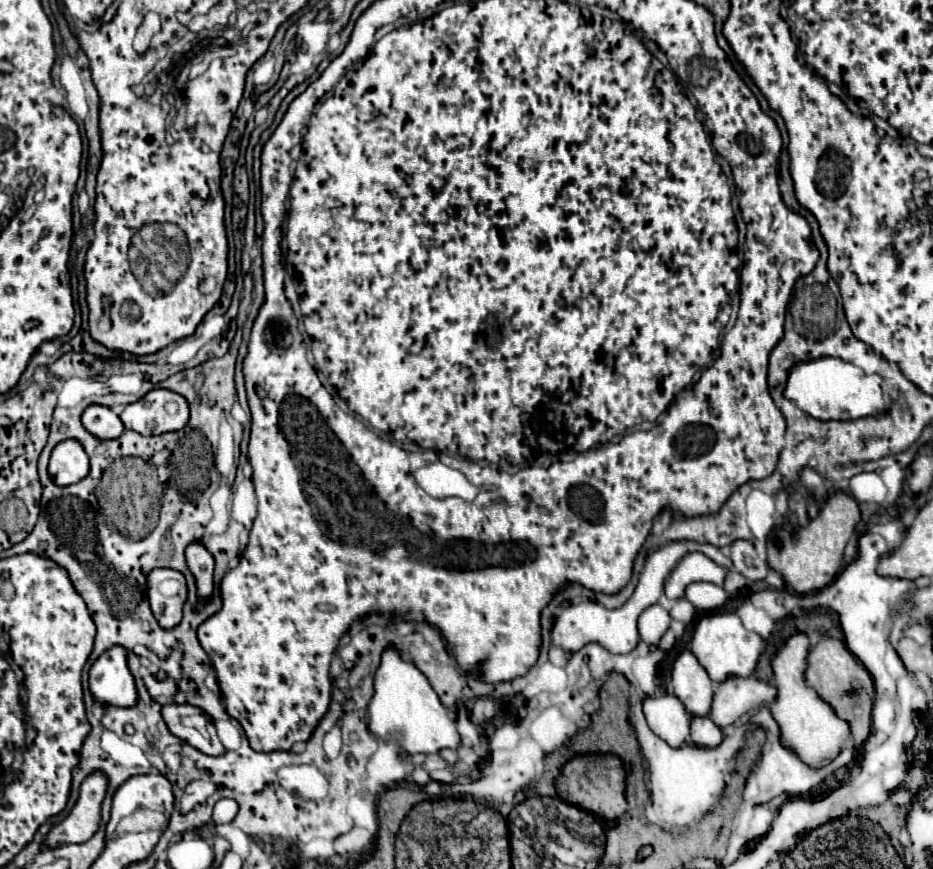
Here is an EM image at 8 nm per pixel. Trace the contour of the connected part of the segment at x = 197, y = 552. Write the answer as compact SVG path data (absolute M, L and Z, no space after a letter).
M192 543L186 549L186 561L196 577L196 589L198 589L198 603L206 605L212 597L214 585L212 585L212 575L214 575L214 557L206 551L202 543Z

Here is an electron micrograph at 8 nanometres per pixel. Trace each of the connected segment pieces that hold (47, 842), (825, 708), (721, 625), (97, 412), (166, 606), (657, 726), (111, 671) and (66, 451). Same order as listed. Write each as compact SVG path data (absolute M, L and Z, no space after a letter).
M102 773L88 775L80 787L80 797L68 817L54 825L46 839L42 841L42 847L54 849L64 843L84 843L88 841L96 831L100 823L100 805L106 795L108 781Z
M798 633L792 635L772 659L778 699L770 703L770 713L780 727L782 745L786 749L792 749L812 769L820 769L840 755L846 745L846 739L850 737L850 727L834 713L834 709L824 699L820 699L820 695L812 687L808 687L804 677L808 649L808 637L804 633Z
M716 613L702 617L690 641L690 651L694 653L698 663L706 669L714 683L722 683L734 675L750 677L764 649L766 649L764 639L754 631L748 631L736 613Z
M90 405L84 413L82 413L82 425L86 431L90 431L94 437L98 439L116 439L120 437L124 425L120 421L120 417L102 405Z
M154 569L148 573L148 601L162 629L174 629L182 621L182 605L186 601L186 579L174 569Z
M656 695L644 701L644 715L648 727L664 739L670 747L678 749L690 739L690 721L682 703L674 695Z
M112 647L94 661L90 669L90 693L102 705L112 707L136 705L138 699L136 685L126 665L126 651L122 647Z
M66 439L52 449L48 473L58 487L78 483L88 475L88 471L90 471L88 455L78 441Z

